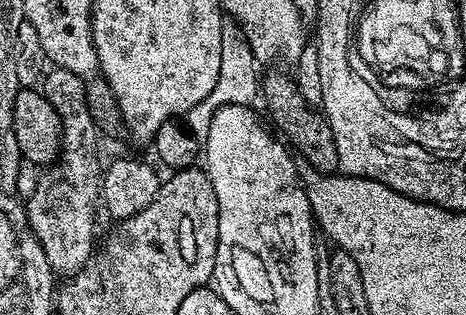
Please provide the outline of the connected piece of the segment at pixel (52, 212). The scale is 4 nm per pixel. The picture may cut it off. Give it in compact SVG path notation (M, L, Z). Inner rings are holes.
M52 68L41 82L41 92L49 103L53 103L61 119L63 143L57 164L44 172L48 173L40 179L31 198L26 198L27 224L41 243L51 270L60 278L70 279L88 268L90 261L87 260L95 249L95 221L91 218L91 208L97 205L101 193L101 164L95 158L101 134L89 113L84 78L68 69Z

